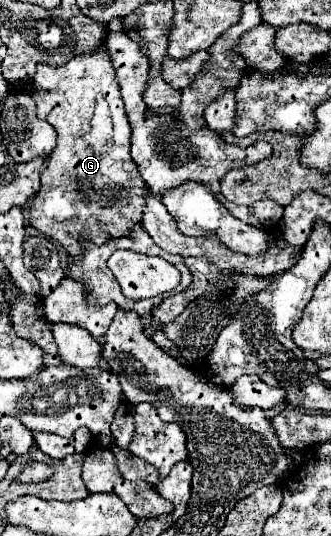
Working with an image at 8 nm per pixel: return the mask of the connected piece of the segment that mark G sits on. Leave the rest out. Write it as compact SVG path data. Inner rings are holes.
M99 47L91 53L77 55L75 59L71 59L61 67L39 63L37 73L31 81L33 99L37 103L37 117L53 125L53 129L57 131L57 147L51 151L47 167L41 173L41 189L33 199L29 223L41 233L59 241L71 257L79 255L79 243L77 243L79 235L97 245L105 243L111 237L127 235L129 229L141 221L141 211L145 205L143 201L145 181L141 179L129 155L131 127L125 115L125 107L119 95L119 83L115 77L117 75L111 65L109 49Z

